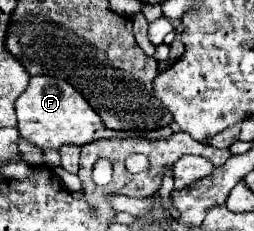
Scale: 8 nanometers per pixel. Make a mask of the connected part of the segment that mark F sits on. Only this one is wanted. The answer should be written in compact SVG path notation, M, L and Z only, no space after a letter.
M31 76L27 90L17 98L17 118L21 138L39 148L61 148L65 144L83 146L99 138L127 138L141 136L139 132L119 132L109 130L101 122L99 114L89 106L89 102L65 80L53 76Z

